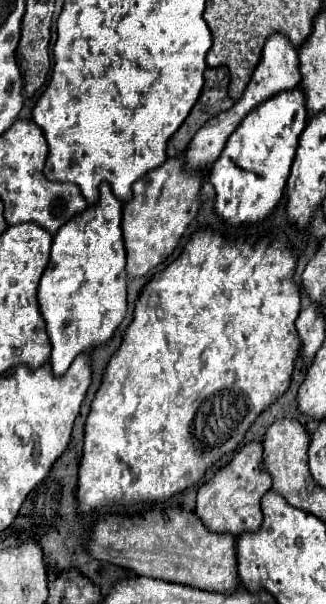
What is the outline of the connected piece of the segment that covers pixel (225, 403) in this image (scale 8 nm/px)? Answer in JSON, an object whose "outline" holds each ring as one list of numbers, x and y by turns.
{"outline":[[200,231,190,237,186,243,182,255,172,261,164,271,156,273,152,281,146,283,142,289,136,311,130,327,124,333,122,345,112,355,112,359,106,365,102,385,92,401,90,415,86,419,86,433,84,433,84,455,78,469,78,485,76,485,76,501,78,509,82,509,84,515,94,513,100,507,134,507,134,505,152,505,156,501,168,501,188,487,196,485,204,473,214,467,220,459,232,457,236,449,240,447,246,431,254,423,254,419,272,405,290,385,294,359,298,357,300,341,294,327,294,321,300,313,300,289,294,283,292,275,296,269,296,255,290,249,284,235,278,235,278,239,262,239,256,245,248,245,246,241,228,241,222,239,218,233]]}

